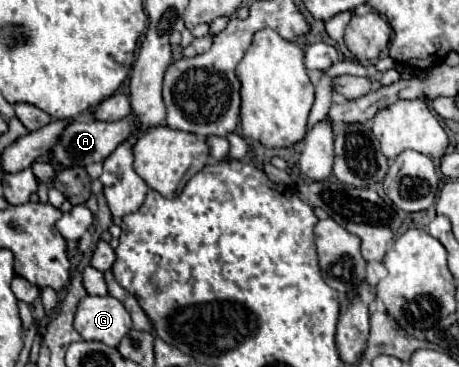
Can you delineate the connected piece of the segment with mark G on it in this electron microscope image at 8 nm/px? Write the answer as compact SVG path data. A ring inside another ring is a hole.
M87 295L77 305L73 327L85 341L101 341L117 347L131 329L131 317L123 303L111 295Z

